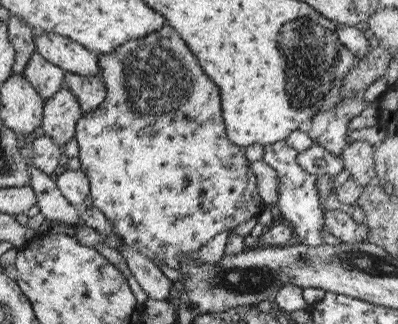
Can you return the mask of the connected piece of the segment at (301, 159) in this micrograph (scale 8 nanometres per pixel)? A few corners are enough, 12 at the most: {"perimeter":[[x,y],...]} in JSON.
{"perimeter":[[314,142],[296,154],[302,170],[334,178],[343,169],[334,156]]}

